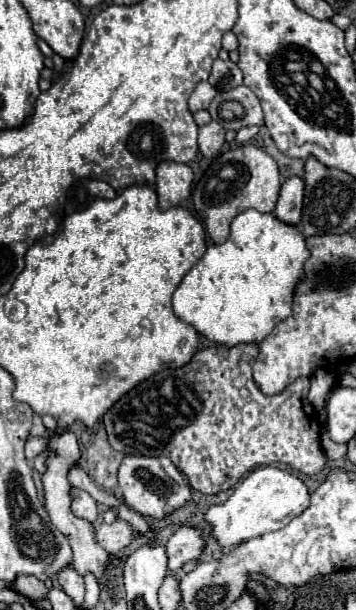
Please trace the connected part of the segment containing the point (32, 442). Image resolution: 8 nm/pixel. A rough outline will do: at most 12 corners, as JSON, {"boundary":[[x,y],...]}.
{"boundary":[[30,437],[26,441],[26,457],[32,461],[40,455],[46,437]]}

